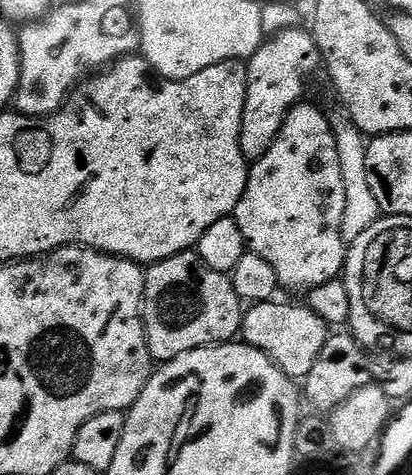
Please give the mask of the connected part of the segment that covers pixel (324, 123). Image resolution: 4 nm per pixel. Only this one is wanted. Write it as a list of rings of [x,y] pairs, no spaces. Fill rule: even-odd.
[[[302,100],[291,108],[283,120],[279,136],[267,152],[252,163],[247,188],[239,200],[235,217],[239,232],[243,232],[246,247],[263,256],[275,268],[275,276],[282,287],[308,292],[334,281],[345,269],[347,243],[340,232],[343,224],[344,188],[339,168],[338,149],[331,124],[324,109]]]

